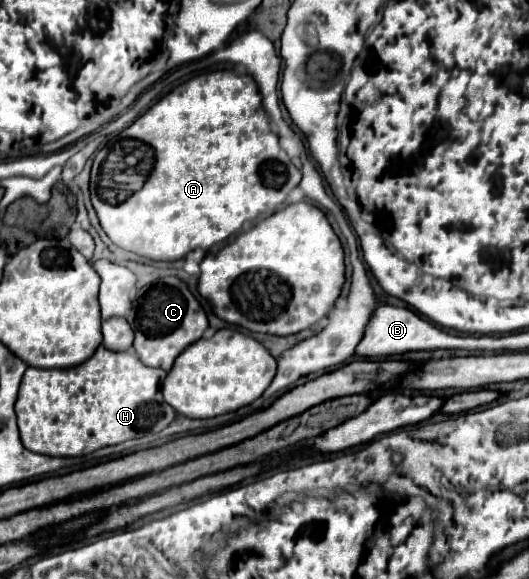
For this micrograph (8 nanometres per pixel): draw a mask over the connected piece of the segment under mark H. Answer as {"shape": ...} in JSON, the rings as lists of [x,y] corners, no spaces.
{"shape":[[[133,343],[133,351],[124,351],[124,353],[114,353],[114,351],[108,351],[106,347],[98,347],[96,349],[96,353],[88,359],[88,361],[84,361],[82,365],[78,365],[78,367],[70,367],[70,369],[38,369],[38,367],[28,367],[26,369],[26,373],[24,373],[24,379],[22,379],[22,385],[20,385],[20,393],[18,393],[18,401],[16,401],[16,415],[18,415],[18,429],[20,429],[20,439],[22,439],[22,443],[24,443],[24,447],[28,449],[28,451],[32,451],[32,453],[42,453],[42,455],[50,455],[50,457],[82,457],[82,455],[88,455],[88,453],[92,453],[92,451],[98,451],[98,449],[102,449],[102,447],[108,447],[108,445],[118,445],[118,443],[124,443],[124,441],[128,441],[128,439],[136,439],[136,437],[144,437],[144,435],[148,435],[148,433],[158,433],[158,431],[162,431],[164,427],[168,427],[170,423],[172,423],[172,419],[174,419],[174,415],[176,415],[176,411],[170,407],[170,405],[166,405],[166,403],[162,403],[162,381],[164,381],[164,377],[166,377],[168,373],[166,371],[162,371],[162,369],[152,369],[152,367],[148,367],[146,363],[142,363],[140,361],[140,357],[138,357],[138,353],[136,353],[136,349],[134,349]]]}

